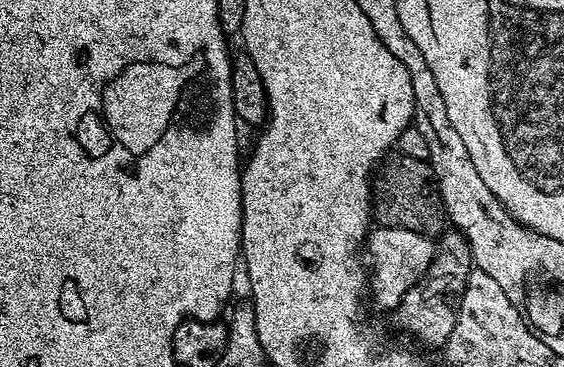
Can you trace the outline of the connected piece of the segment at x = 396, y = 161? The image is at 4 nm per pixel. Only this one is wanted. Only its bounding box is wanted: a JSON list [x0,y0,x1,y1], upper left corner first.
[372,155,448,239]

